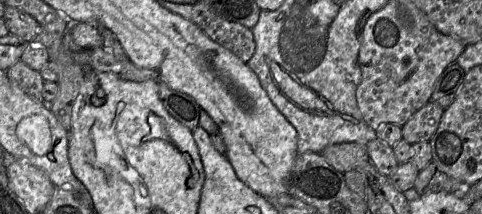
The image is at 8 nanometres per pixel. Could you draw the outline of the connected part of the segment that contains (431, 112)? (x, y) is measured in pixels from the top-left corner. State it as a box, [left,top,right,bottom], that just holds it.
[402,101,444,144]

